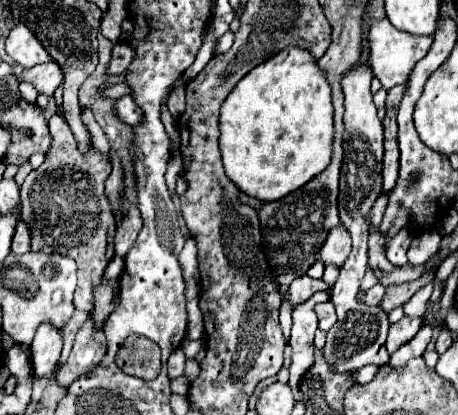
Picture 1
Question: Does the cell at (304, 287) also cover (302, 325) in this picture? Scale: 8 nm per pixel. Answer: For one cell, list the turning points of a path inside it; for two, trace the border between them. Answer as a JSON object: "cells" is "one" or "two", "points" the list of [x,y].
{"cells":"two","points":[[292,309],[295,309],[303,302],[307,302],[315,292],[330,291]]}

